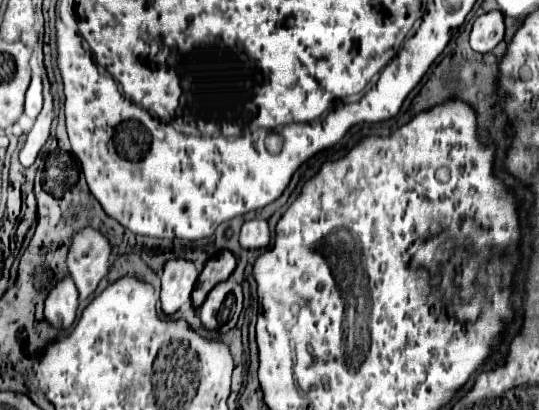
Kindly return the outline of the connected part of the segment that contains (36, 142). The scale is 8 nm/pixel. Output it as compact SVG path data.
M46 82L44 86L44 108L40 112L40 116L36 118L34 128L28 132L28 138L20 150L20 164L22 166L32 166L40 148L44 146L44 142L50 136L50 124L52 124L54 112L52 112L52 96L50 96L50 84Z

